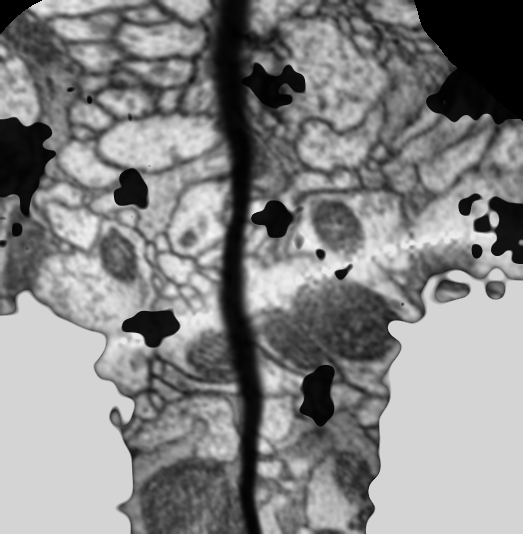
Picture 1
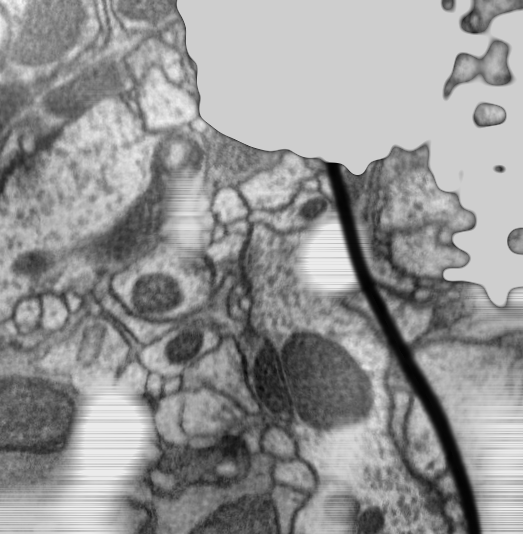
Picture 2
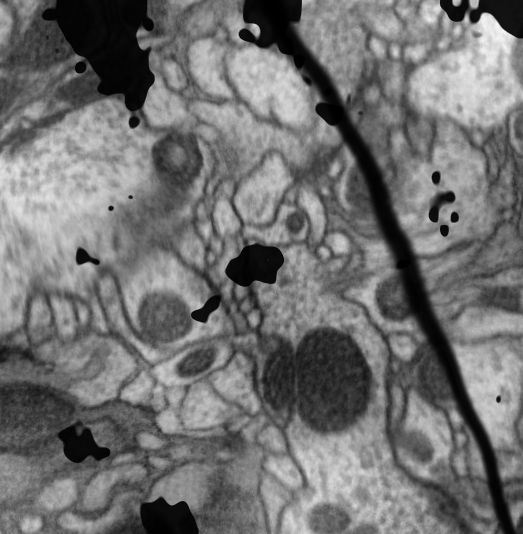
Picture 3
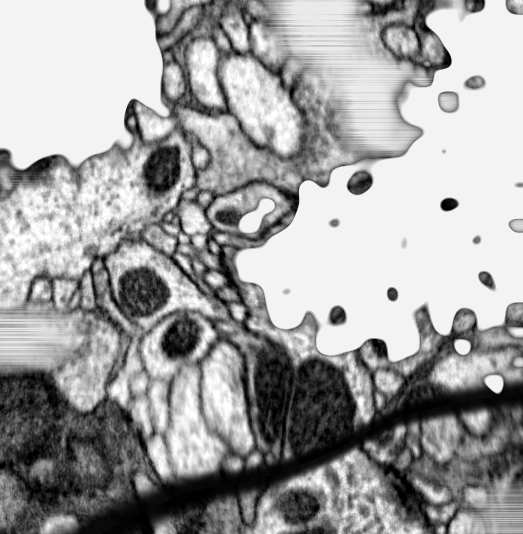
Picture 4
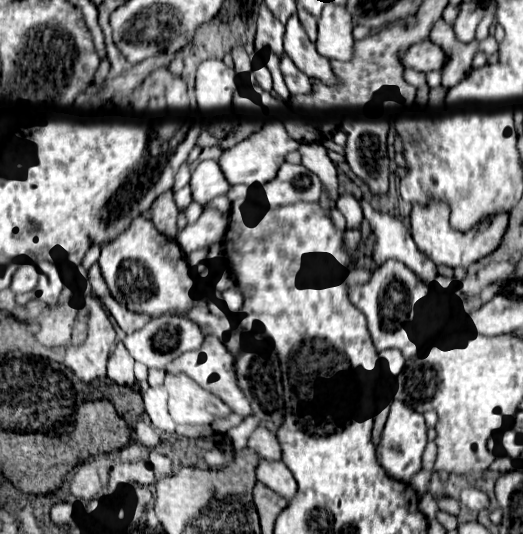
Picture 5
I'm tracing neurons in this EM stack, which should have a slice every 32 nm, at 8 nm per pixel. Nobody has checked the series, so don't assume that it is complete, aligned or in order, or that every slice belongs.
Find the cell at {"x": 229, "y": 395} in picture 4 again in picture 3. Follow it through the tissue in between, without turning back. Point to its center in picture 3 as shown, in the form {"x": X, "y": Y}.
{"x": 231, "y": 388}

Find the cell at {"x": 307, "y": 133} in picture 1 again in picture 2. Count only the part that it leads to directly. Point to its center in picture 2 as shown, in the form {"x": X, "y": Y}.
{"x": 419, "y": 254}

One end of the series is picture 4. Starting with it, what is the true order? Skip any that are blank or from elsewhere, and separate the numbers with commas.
4, 1, 3, 5, 2

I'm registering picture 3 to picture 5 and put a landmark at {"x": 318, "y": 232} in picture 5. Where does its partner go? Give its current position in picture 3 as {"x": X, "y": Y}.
{"x": 307, "y": 264}

